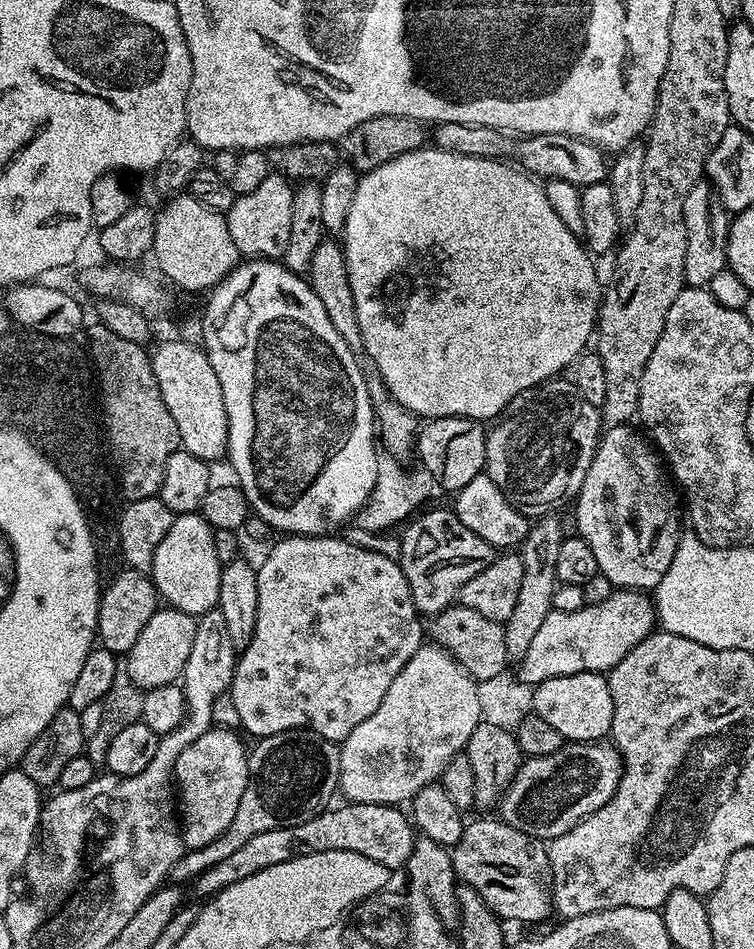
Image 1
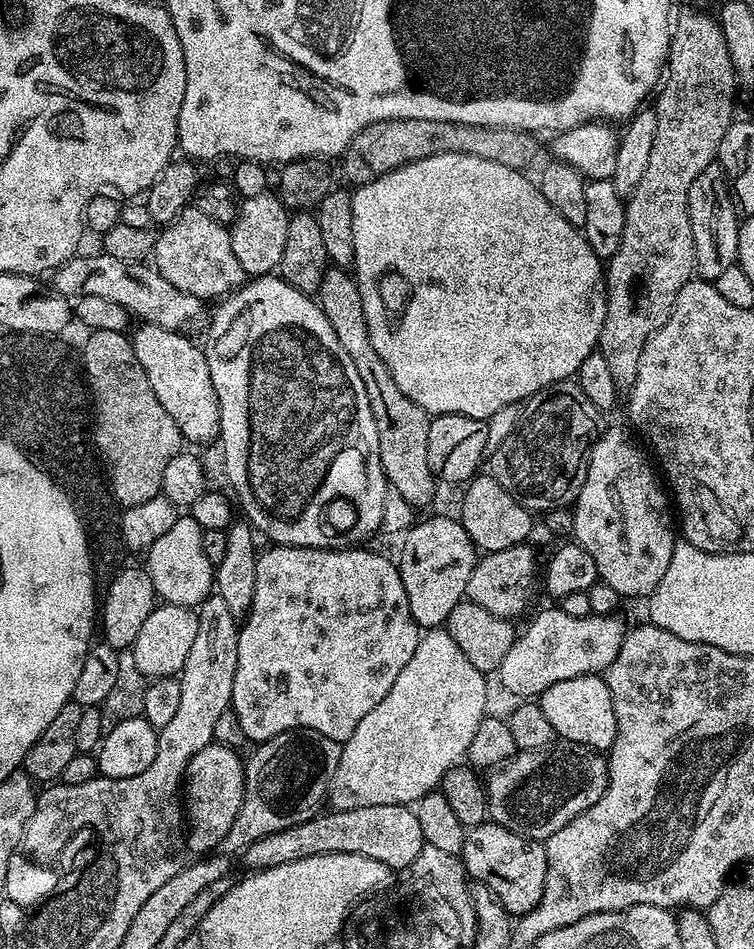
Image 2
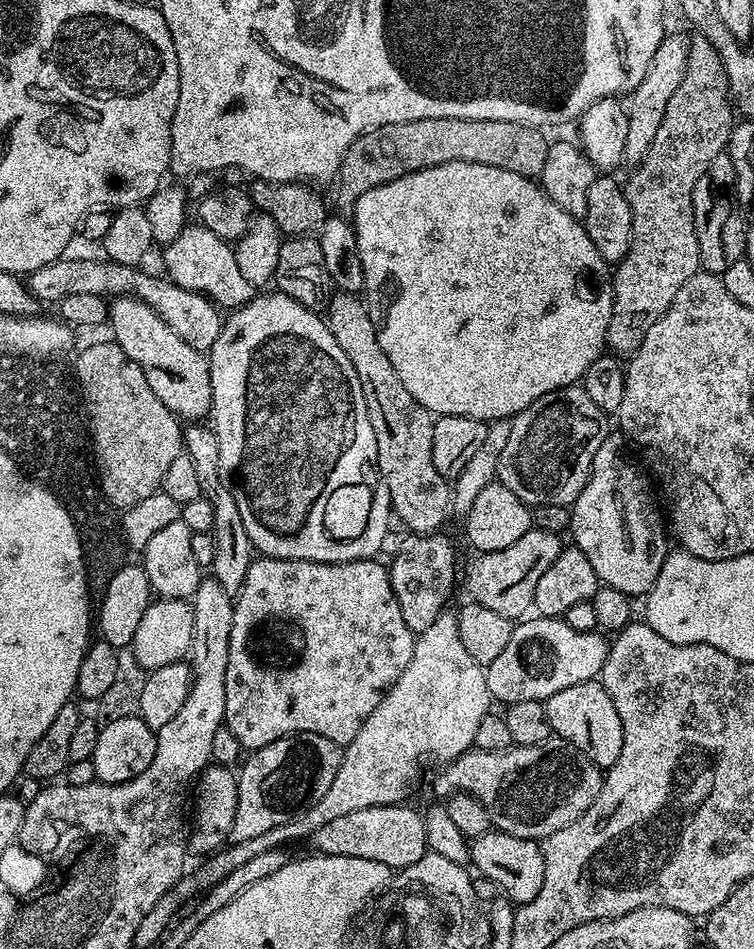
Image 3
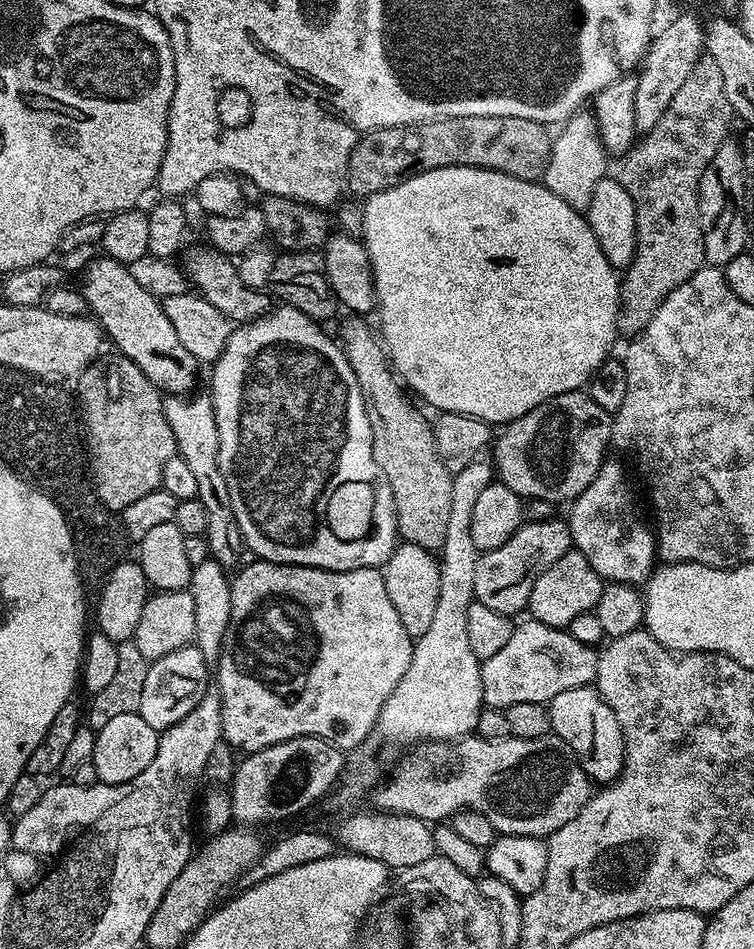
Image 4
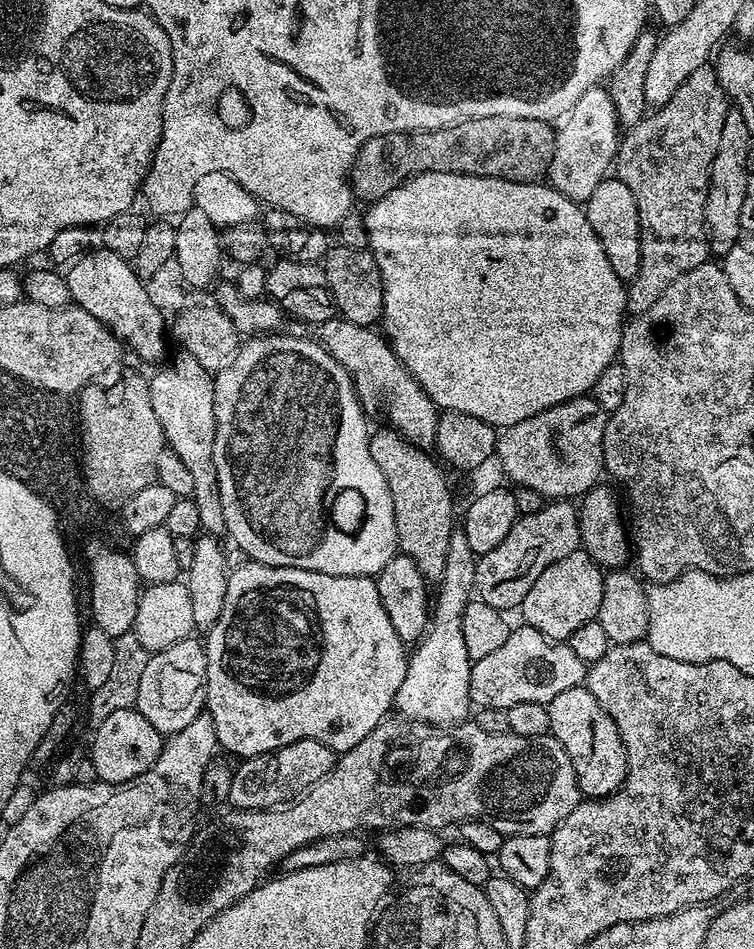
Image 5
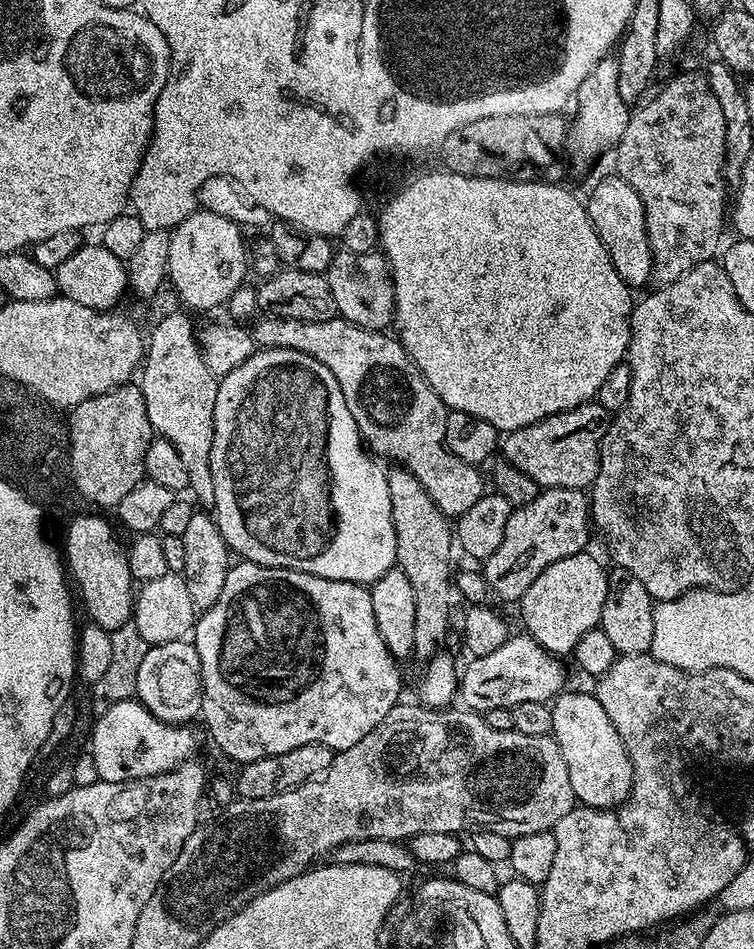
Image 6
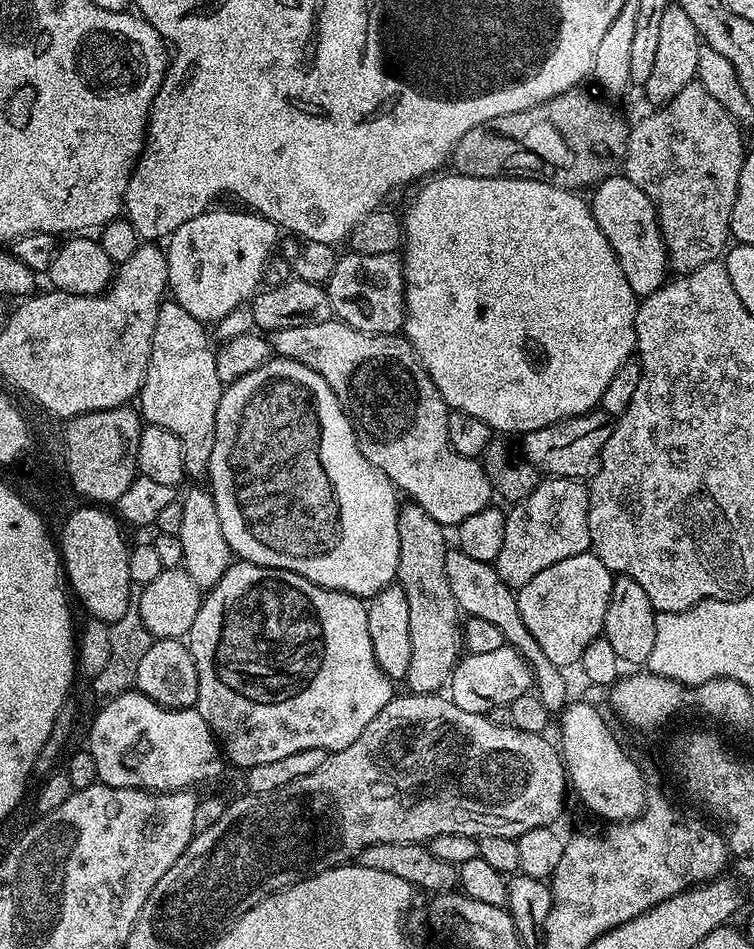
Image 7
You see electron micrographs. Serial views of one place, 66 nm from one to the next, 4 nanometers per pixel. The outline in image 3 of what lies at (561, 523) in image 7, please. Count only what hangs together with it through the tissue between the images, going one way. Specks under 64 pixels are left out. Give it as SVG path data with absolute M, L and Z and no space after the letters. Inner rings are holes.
M534 526L514 546L506 546L506 550L482 552L468 568L468 592L471 603L481 604L489 610L502 614L502 618L519 621L529 615L534 598L534 586L538 586L542 574L550 567L550 562L558 558L562 541L552 532L540 526Z

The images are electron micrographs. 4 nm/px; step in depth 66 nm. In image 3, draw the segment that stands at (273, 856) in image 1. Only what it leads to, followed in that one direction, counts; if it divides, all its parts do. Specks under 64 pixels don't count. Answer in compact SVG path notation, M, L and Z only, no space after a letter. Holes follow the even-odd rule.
M407 803L387 804L386 806L370 806L366 810L354 810L350 814L341 814L324 826L319 826L310 837L311 851L321 856L345 856L346 858L366 858L370 862L382 862L382 866L393 870L403 870L414 866L418 858L428 853L426 842L426 826L424 817L418 811L407 808Z

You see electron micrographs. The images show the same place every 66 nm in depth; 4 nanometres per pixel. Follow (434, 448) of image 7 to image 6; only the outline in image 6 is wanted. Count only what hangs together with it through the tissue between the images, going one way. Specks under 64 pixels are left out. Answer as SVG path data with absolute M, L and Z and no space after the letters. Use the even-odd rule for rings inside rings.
M267 314L261 315L251 325L250 331L260 348L302 350L302 354L310 354L318 358L322 366L328 367L330 374L338 378L338 386L342 386L342 398L346 398L346 406L350 406L350 414L354 414L354 422L367 451L376 458L385 456L392 460L388 462L414 474L414 478L422 482L426 494L430 494L434 506L438 506L444 516L458 518L466 514L466 510L470 510L470 506L474 506L478 498L486 495L486 480L485 477L484 480L480 477L481 469L475 464L462 462L462 458L458 458L446 446L444 435L449 408L442 402L442 398L438 398L438 394L434 394L430 382L426 382L426 378L395 335L387 331L371 332L343 318L326 322L302 322Z

